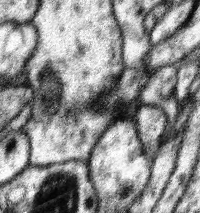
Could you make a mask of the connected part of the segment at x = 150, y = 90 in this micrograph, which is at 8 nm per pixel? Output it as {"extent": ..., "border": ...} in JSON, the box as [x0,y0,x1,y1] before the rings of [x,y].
{"extent":[139,64,182,140],"border":[[[176,64],[155,70],[150,75],[150,81],[146,83],[145,89],[139,95],[141,103],[160,107],[165,112],[167,118],[165,138],[167,140],[177,138],[177,119],[182,107],[174,90],[177,72]]]}

